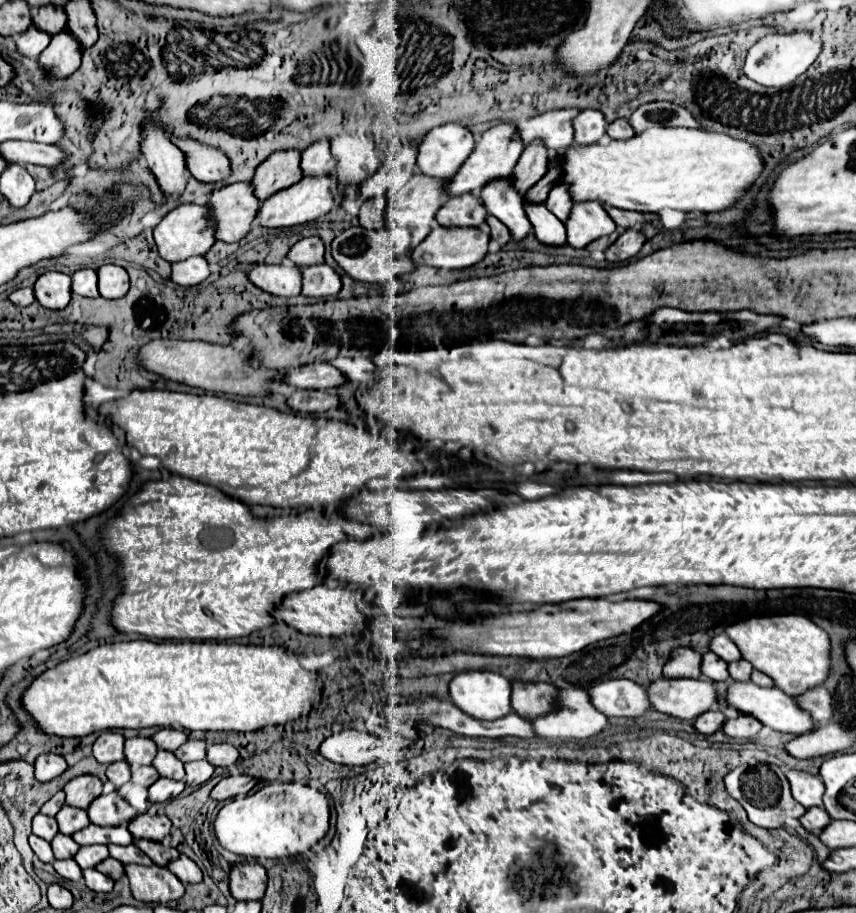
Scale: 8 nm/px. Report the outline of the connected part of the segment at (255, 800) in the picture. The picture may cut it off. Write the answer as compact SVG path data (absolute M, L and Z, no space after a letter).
M273 782L259 788L255 794L233 798L227 802L215 820L215 836L219 842L245 858L259 858L255 861L265 863L267 859L285 859L309 850L317 840L325 836L329 828L329 804L327 798L299 782Z

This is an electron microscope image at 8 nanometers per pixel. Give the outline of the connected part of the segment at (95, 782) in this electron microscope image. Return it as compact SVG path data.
M81 774L81 776L75 776L73 780L69 780L63 790L67 794L65 804L77 806L77 808L87 808L101 794L103 782L93 774Z

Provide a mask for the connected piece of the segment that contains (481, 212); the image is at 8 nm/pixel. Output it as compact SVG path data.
M471 192L451 196L437 212L437 222L443 226L483 226L485 220L487 210Z

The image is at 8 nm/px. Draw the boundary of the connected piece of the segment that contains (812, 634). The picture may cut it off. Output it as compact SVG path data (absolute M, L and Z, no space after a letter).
M801 614L747 618L729 626L727 634L737 644L743 658L751 662L755 670L773 678L775 686L787 692L789 696L801 696L803 692L821 686L829 676L829 634Z

